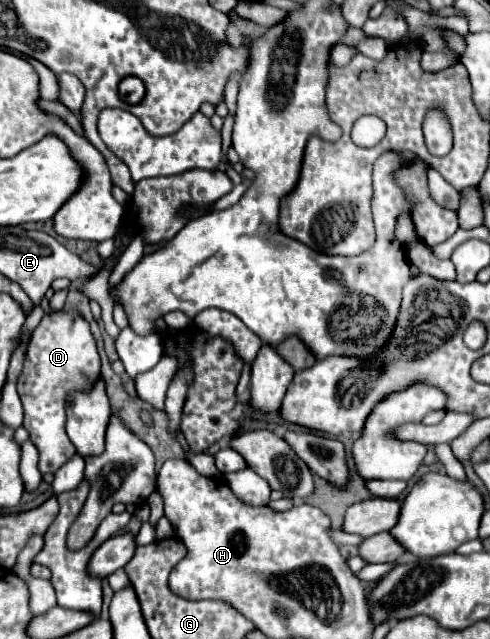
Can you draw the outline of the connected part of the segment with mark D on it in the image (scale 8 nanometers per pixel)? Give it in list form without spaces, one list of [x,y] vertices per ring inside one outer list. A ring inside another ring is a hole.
[[[60,311],[44,315],[34,329],[22,375],[18,379],[18,395],[24,405],[22,427],[30,433],[30,441],[40,453],[38,469],[42,475],[56,473],[76,453],[64,425],[66,425],[66,397],[72,393],[86,393],[100,377],[100,357],[88,323],[78,311]]]

